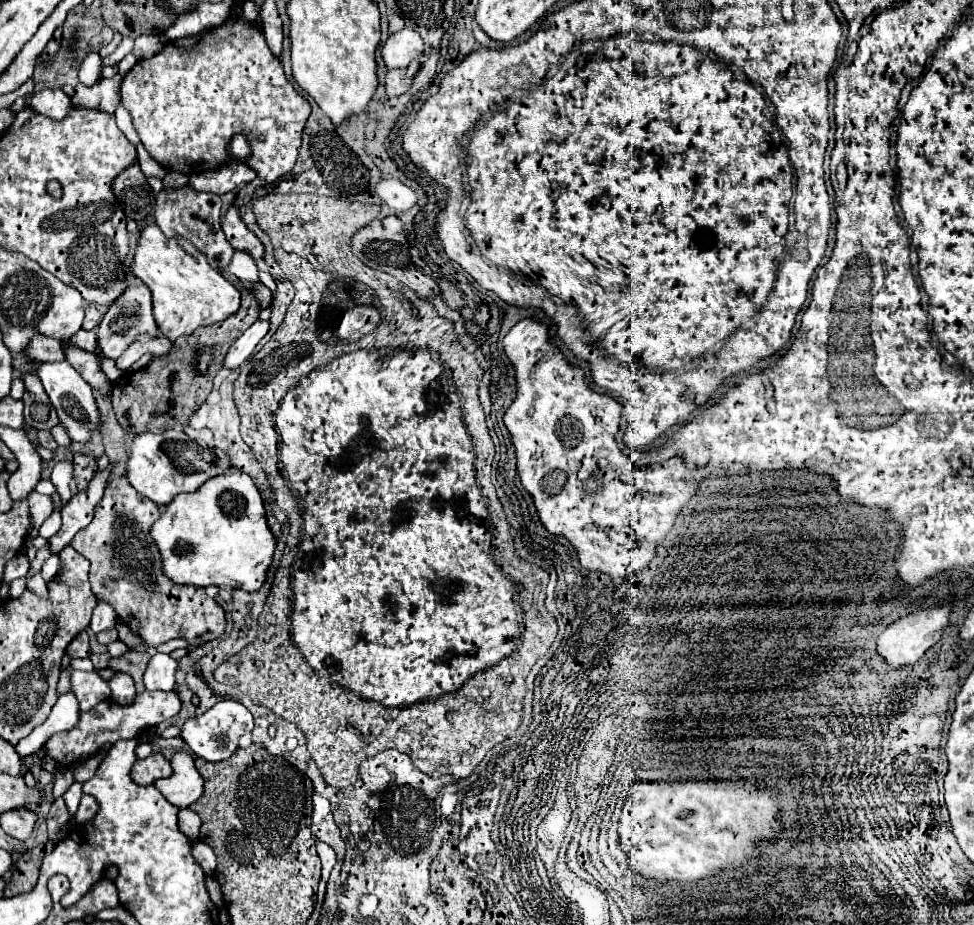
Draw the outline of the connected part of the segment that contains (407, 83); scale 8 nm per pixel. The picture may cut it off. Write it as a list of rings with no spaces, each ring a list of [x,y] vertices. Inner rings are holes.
[[[388,70],[386,74],[386,94],[400,96],[412,86],[412,76],[406,70]]]

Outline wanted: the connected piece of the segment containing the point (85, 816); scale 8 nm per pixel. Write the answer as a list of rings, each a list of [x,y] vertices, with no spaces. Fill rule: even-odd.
[[[84,794],[82,800],[80,800],[80,806],[78,806],[78,812],[76,812],[74,820],[76,820],[78,824],[86,824],[86,822],[90,822],[90,820],[96,816],[96,812],[98,812],[96,800],[90,798],[88,794]]]

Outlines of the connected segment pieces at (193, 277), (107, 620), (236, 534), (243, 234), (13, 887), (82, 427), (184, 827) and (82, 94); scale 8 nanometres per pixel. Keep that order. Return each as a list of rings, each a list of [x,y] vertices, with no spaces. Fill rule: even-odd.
[[[150,224],[140,232],[130,270],[150,286],[156,324],[170,342],[180,336],[192,336],[200,326],[224,322],[240,308],[240,292],[232,282],[208,266],[204,254],[200,254],[190,240],[166,238],[156,224]]]
[[[98,602],[98,606],[94,608],[94,614],[92,614],[92,620],[90,620],[90,628],[94,632],[102,632],[108,628],[114,628],[116,622],[118,622],[118,618],[114,616],[112,606],[106,606],[106,602]]]
[[[244,472],[212,478],[194,494],[178,494],[150,534],[162,552],[164,570],[172,582],[202,588],[230,586],[246,592],[256,592],[266,582],[278,542],[268,528],[264,500],[254,480]]]
[[[234,206],[228,208],[228,212],[226,212],[224,220],[222,220],[222,230],[224,230],[228,242],[230,242],[236,250],[250,250],[250,254],[254,254],[256,260],[262,258],[262,254],[264,254],[264,244],[256,238],[254,232],[250,232],[250,230],[244,226],[238,208],[234,208]]]
[[[44,846],[30,848],[22,854],[22,858],[16,862],[16,872],[12,874],[12,882],[4,888],[4,896],[24,894],[36,886],[44,854],[46,854]]]
[[[24,354],[12,358],[12,368],[14,372],[24,378],[28,374],[38,376],[46,394],[50,396],[52,406],[58,412],[60,422],[66,426],[68,436],[78,442],[86,442],[90,438],[92,428],[98,428],[98,410],[96,410],[96,400],[94,392],[90,392],[90,386],[82,380],[82,376],[64,360],[64,362],[32,362]]]
[[[184,808],[178,812],[178,824],[180,824],[180,830],[184,836],[188,836],[190,842],[194,842],[198,838],[198,832],[200,832],[200,816],[196,812],[192,812],[190,808]]]
[[[116,74],[112,78],[102,78],[92,88],[78,84],[72,104],[80,108],[92,108],[106,114],[114,114],[116,106],[120,104],[120,82],[122,76]]]

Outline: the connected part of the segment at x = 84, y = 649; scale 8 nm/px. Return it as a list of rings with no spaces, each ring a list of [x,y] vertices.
[[[80,632],[68,646],[68,656],[70,658],[88,658],[90,656],[90,646],[88,646],[88,634]]]

